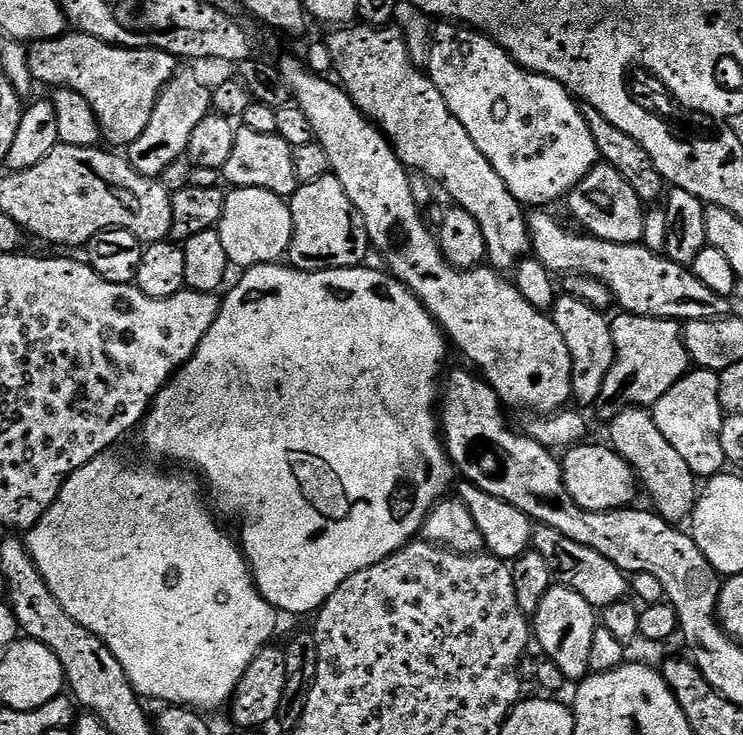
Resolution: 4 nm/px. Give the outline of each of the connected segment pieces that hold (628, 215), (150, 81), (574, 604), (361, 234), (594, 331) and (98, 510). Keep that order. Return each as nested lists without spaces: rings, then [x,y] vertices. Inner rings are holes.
[[[601,162],[592,168],[590,174],[582,178],[580,185],[568,193],[567,204],[573,218],[581,224],[579,227],[599,240],[615,244],[639,244],[643,241],[645,201],[640,200],[638,194],[634,194],[630,182],[626,182],[626,178],[622,178],[622,174],[608,164]]]
[[[83,34],[37,40],[27,51],[33,81],[57,80],[57,85],[82,94],[100,120],[103,139],[121,146],[133,144],[138,134],[146,130],[161,90],[178,71],[177,57],[168,52],[157,48],[119,48]]]
[[[552,586],[541,600],[541,605],[534,615],[534,640],[540,643],[540,648],[547,659],[554,662],[554,666],[558,666],[558,670],[562,670],[565,681],[579,682],[589,675],[588,667],[590,666],[590,646],[594,642],[594,634],[598,627],[598,612],[590,606],[590,602],[586,602],[586,598],[582,598],[582,594],[578,594],[569,588]]]
[[[334,174],[318,178],[318,182],[301,184],[290,197],[292,209],[292,244],[288,247],[286,260],[291,267],[300,272],[321,272],[327,268],[358,268],[364,263],[370,251],[366,222],[362,222],[362,214],[346,198],[346,190],[342,190],[342,182]]]
[[[557,295],[550,309],[550,315],[558,326],[558,334],[570,350],[572,363],[572,400],[580,404],[596,404],[602,394],[602,386],[606,382],[606,374],[610,374],[616,365],[616,343],[612,333],[612,320],[601,309],[582,302],[577,296]]]
[[[109,450],[103,456],[86,462],[86,466],[74,470],[74,474],[70,474],[50,510],[42,514],[42,518],[34,527],[27,529],[28,553],[32,556],[34,566],[38,566],[46,586],[50,586],[50,594],[58,598],[62,610],[66,610],[66,614],[70,614],[74,622],[86,626],[86,630],[102,638],[106,646],[110,646],[110,654],[114,654],[114,658],[122,662],[122,670],[126,670],[126,678],[130,678],[137,696],[141,698],[149,696],[152,700],[168,700],[164,702],[172,706],[187,706],[193,710],[220,707],[223,709],[231,701],[232,691],[238,686],[242,674],[246,674],[252,659],[271,641],[268,639],[276,632],[278,613],[256,589],[256,583],[252,580],[248,562],[239,543],[233,537],[231,540],[216,525],[217,517],[206,499],[205,489],[191,471],[159,472],[158,469],[147,468],[144,464],[127,464],[122,457],[115,456],[114,453],[115,451]]]

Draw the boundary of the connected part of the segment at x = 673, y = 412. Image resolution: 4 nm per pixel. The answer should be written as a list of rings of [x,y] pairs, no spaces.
[[[703,370],[689,371],[683,376],[651,409],[654,422],[658,422],[658,430],[678,454],[682,454],[686,466],[690,466],[692,473],[698,478],[709,478],[723,473],[726,461],[722,454],[722,426],[726,414],[718,402],[719,375]]]

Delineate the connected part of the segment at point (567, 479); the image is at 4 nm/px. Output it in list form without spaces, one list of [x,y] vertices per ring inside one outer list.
[[[581,442],[569,447],[562,456],[564,485],[582,510],[591,512],[615,512],[629,507],[638,496],[638,481],[635,472],[610,446]]]

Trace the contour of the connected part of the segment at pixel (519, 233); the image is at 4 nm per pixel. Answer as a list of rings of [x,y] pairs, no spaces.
[[[356,22],[351,26],[340,26],[329,32],[332,33],[326,36],[326,43],[330,50],[330,58],[333,59],[334,76],[340,87],[360,107],[361,112],[387,136],[388,143],[392,145],[393,150],[396,151],[396,157],[400,159],[400,163],[405,168],[413,173],[423,174],[433,185],[438,186],[438,184],[441,184],[448,191],[449,198],[453,200],[451,203],[457,208],[466,210],[466,214],[470,214],[470,218],[474,218],[474,222],[478,222],[478,230],[482,230],[482,238],[484,239],[487,263],[501,274],[511,273],[532,252],[532,239],[528,233],[525,205],[519,204],[514,198],[514,194],[510,194],[506,182],[502,182],[502,178],[498,178],[498,170],[494,170],[494,166],[490,166],[490,162],[486,162],[486,154],[482,154],[482,150],[478,150],[478,146],[474,146],[474,138],[470,138],[470,134],[466,134],[466,126],[462,126],[462,122],[458,122],[458,118],[454,118],[450,106],[446,106],[446,98],[442,98],[442,90],[438,90],[438,86],[434,86],[434,82],[428,77],[427,71],[421,65],[412,61],[412,55],[408,49],[408,43],[403,31],[396,26],[375,28],[363,22]]]

